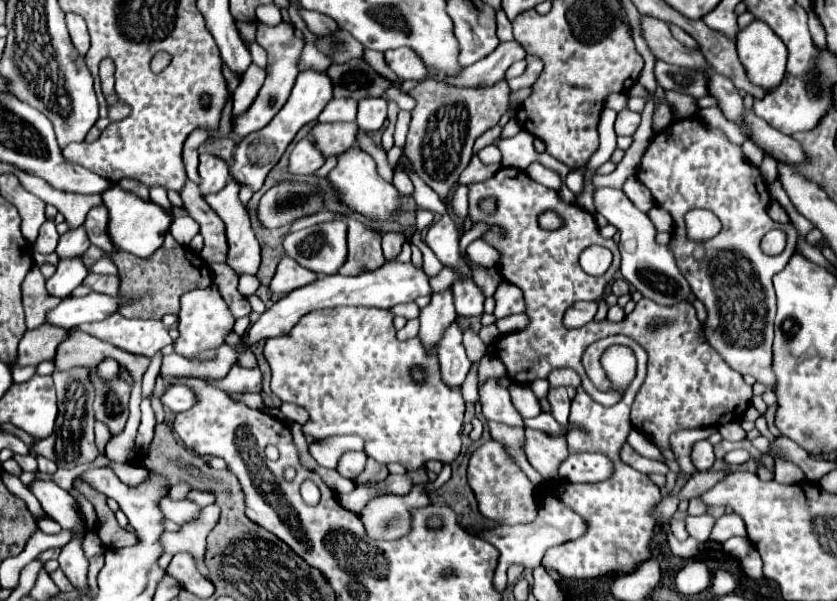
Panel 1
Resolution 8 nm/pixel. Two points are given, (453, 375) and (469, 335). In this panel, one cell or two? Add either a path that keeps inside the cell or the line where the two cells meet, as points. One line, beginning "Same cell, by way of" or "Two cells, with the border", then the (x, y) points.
Two cells, with the border (462, 332), (462, 343), (465, 347), (467, 356), (469, 357), (469, 360), (471, 360), (472, 363)

